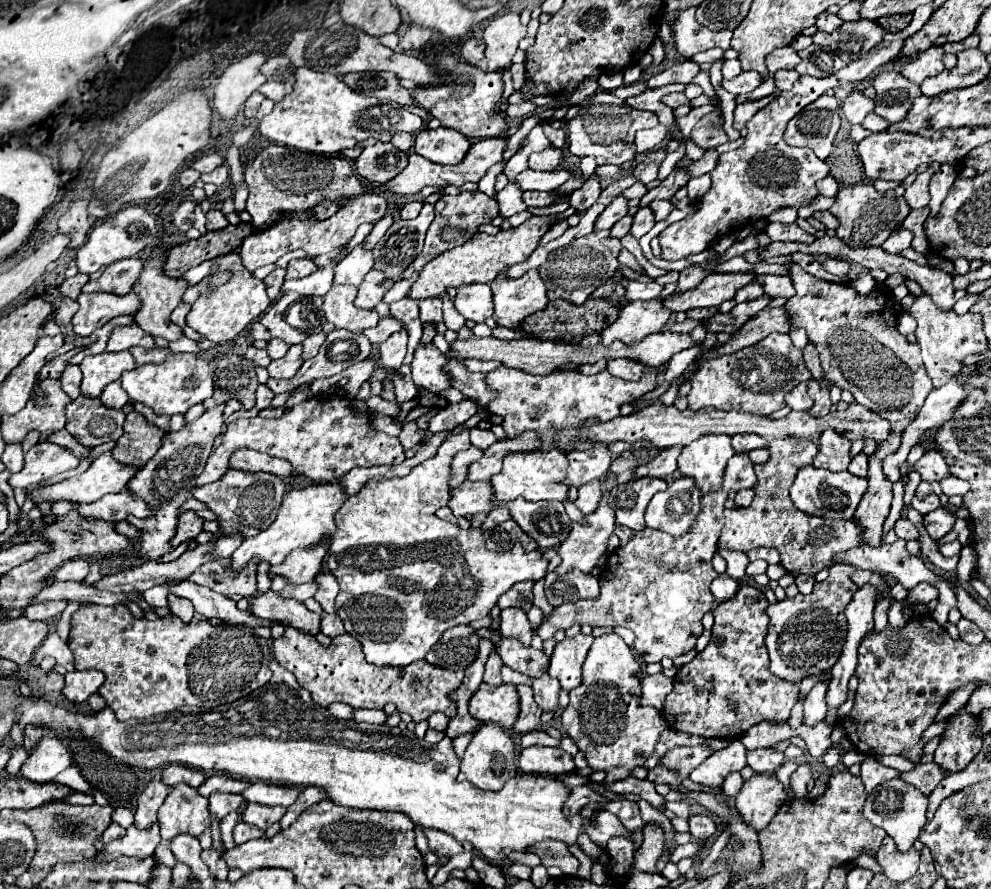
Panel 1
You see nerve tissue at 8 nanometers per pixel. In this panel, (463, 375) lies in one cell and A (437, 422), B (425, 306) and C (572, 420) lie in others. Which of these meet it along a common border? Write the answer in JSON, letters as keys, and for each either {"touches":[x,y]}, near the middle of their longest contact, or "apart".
{"A":{"touches":[474,400]},"B":"apart","C":{"touches":[491,389]}}

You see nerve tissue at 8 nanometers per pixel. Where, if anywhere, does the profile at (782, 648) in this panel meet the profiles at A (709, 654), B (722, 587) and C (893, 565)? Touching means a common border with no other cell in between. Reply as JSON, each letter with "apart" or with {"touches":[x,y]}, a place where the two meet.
{"A":{"touches":[768,653]},"B":"apart","C":{"touches":[849,564]}}

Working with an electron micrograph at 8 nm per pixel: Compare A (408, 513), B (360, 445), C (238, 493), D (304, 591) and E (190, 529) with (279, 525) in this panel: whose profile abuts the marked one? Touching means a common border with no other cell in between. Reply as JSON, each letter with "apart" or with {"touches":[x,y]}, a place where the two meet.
{"A":{"touches":[335,520]},"B":{"touches":[324,482]},"C":{"touches":[273,520]},"D":"apart","E":"apart"}

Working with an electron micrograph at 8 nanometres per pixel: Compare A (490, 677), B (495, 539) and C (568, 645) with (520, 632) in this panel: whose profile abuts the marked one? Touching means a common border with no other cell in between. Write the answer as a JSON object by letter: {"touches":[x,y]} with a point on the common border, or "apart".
{"A":"apart","B":"apart","C":"apart"}

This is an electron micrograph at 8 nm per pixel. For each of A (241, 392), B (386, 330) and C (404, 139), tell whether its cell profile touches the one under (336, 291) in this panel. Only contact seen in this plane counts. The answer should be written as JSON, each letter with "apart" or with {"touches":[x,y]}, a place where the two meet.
{"A":"apart","B":{"touches":[371,327]},"C":"apart"}

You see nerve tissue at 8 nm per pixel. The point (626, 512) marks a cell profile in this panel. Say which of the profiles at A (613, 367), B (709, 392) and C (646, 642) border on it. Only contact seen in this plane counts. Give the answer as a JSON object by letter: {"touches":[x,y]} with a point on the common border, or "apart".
{"A":"apart","B":"apart","C":{"touches":[630,528]}}

